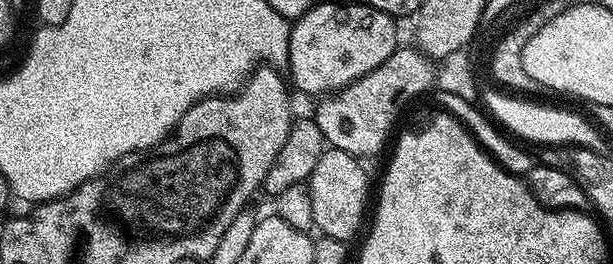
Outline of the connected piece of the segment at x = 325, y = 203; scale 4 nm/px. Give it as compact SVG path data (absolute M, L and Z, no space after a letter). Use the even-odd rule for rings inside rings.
M328 148L318 158L318 164L307 179L310 202L314 205L314 228L321 236L345 242L360 228L364 220L364 203L368 200L368 176L359 159L337 148Z

